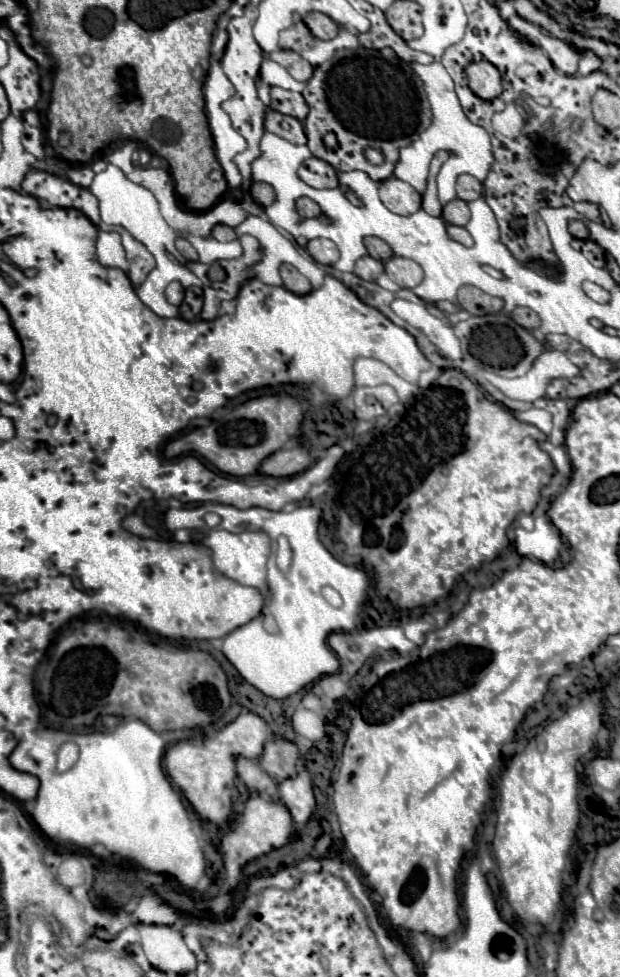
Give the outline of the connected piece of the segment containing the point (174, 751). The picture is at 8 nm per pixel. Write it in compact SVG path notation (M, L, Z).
M250 711L240 713L214 737L202 739L196 745L194 741L178 741L176 745L172 745L164 757L166 771L172 777L172 781L182 789L182 793L202 819L208 819L212 823L224 823L232 811L228 787L232 787L236 779L236 757L258 759L262 755L266 737L268 737L268 723L262 717Z

